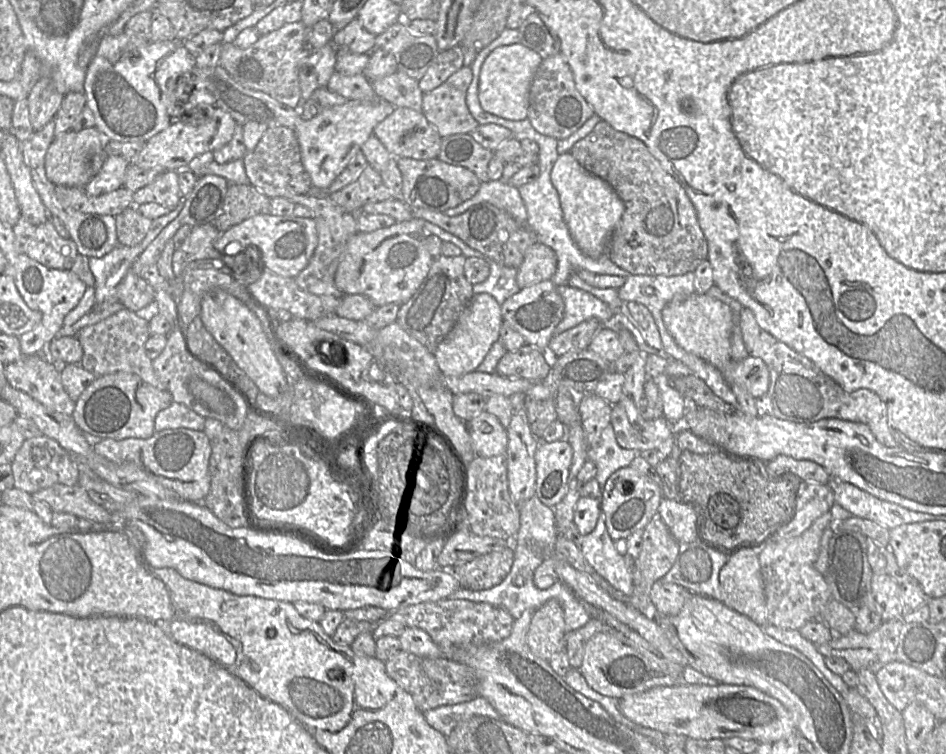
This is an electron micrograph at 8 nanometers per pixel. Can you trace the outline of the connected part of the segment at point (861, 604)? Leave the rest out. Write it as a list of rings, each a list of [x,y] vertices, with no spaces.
[[[834,528],[834,532],[829,542],[826,572],[826,582],[831,596],[853,613],[855,617],[854,630],[862,634],[871,633],[881,625],[883,620],[871,587],[874,572],[868,560],[868,537],[853,529]]]

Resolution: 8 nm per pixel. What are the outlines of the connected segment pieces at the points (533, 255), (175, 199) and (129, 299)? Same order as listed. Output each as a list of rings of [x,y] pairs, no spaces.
[[[536,243],[525,253],[524,261],[517,269],[516,282],[524,288],[542,281],[552,280],[557,270],[557,256],[553,249]]]
[[[165,171],[152,183],[133,193],[133,205],[135,206],[157,203],[172,209],[182,200],[177,171]]]
[[[130,269],[117,286],[116,297],[125,309],[137,312],[154,301],[155,292],[146,280]]]

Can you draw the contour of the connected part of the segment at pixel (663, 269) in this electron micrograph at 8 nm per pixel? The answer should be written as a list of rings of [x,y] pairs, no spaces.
[[[600,121],[590,134],[573,145],[569,153],[584,169],[606,181],[625,206],[607,245],[606,256],[615,265],[630,275],[677,276],[694,272],[703,261],[708,261],[707,241],[690,198],[682,185],[663,169],[641,140]]]

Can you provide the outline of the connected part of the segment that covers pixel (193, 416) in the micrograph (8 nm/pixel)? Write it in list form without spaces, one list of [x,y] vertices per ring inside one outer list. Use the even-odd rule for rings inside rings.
[[[173,402],[168,408],[157,414],[154,428],[156,432],[178,428],[204,431],[205,420],[205,418],[186,406]]]

